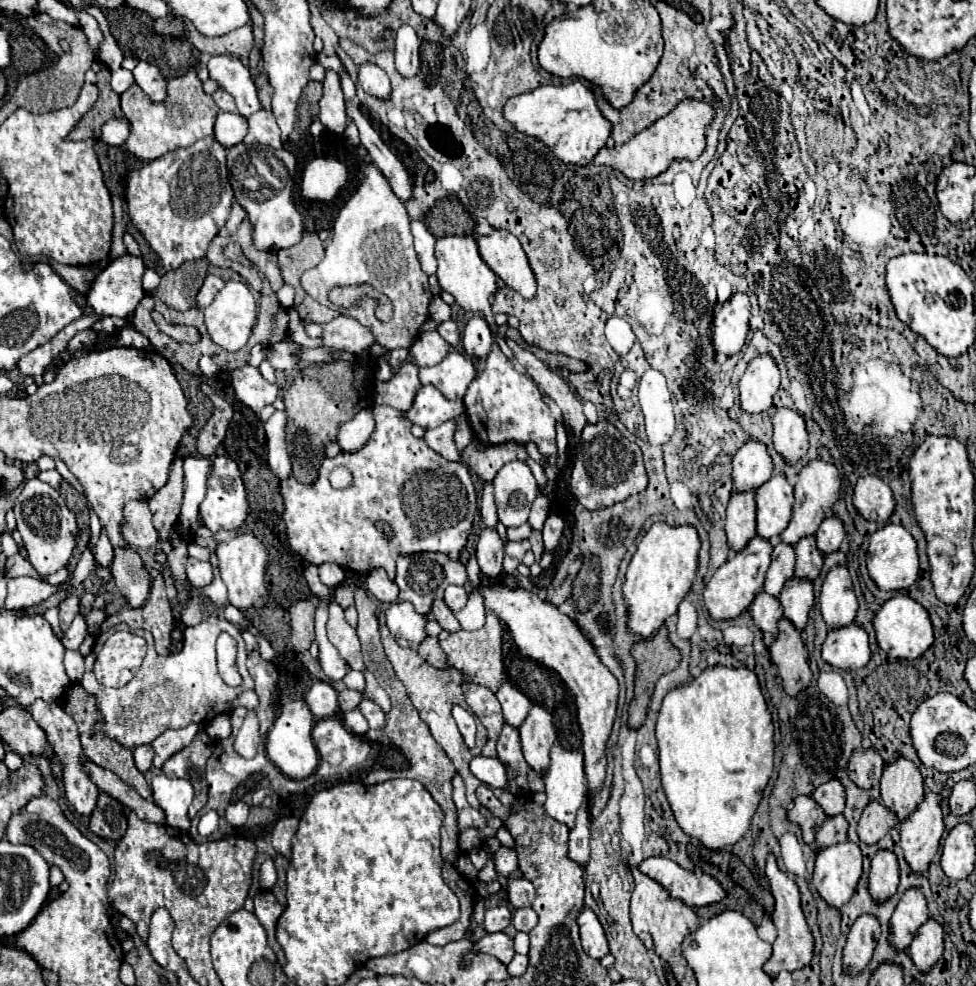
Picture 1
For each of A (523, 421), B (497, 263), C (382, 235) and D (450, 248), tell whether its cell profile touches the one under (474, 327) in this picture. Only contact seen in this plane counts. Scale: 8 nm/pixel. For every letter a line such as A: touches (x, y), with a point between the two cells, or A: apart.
A: touches (490, 349)
B: apart
C: apart
D: touches (486, 321)

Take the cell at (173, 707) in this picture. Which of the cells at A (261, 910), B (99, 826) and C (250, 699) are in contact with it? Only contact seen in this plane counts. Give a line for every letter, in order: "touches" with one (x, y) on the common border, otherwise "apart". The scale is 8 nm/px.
A: apart
B: apart
C: touches (240, 693)

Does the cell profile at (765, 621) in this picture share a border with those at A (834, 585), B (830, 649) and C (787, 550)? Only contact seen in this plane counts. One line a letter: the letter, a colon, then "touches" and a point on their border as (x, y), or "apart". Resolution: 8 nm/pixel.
A: apart
B: apart
C: touches (768, 593)

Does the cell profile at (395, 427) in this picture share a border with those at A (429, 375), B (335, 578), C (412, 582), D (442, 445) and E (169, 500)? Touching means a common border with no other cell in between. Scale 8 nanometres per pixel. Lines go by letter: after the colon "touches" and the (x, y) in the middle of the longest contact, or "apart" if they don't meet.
A: apart
B: touches (336, 564)
C: touches (421, 552)
D: touches (438, 452)
E: apart

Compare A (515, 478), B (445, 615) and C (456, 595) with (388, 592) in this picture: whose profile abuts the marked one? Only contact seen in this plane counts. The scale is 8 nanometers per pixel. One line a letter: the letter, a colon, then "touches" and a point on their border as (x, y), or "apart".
A: apart
B: apart
C: apart

